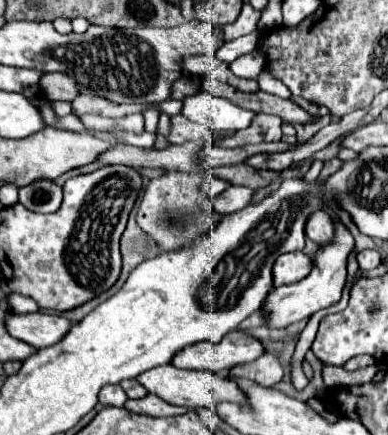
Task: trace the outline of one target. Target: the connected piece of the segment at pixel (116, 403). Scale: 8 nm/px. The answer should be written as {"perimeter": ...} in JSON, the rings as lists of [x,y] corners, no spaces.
{"perimeter":[[[107,385],[99,393],[99,403],[103,407],[123,407],[125,401],[127,401],[127,395],[123,393],[123,389],[119,385]]]}

